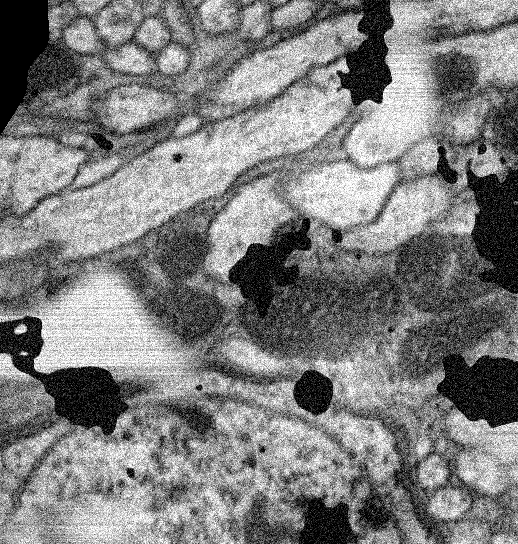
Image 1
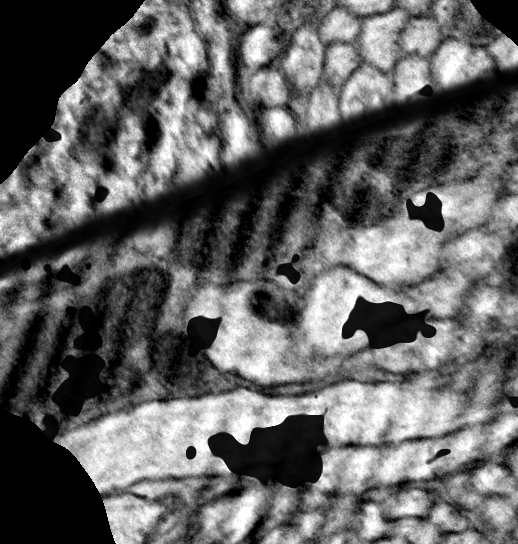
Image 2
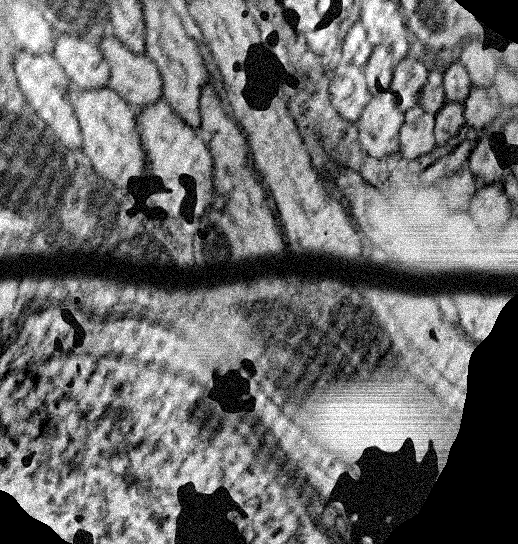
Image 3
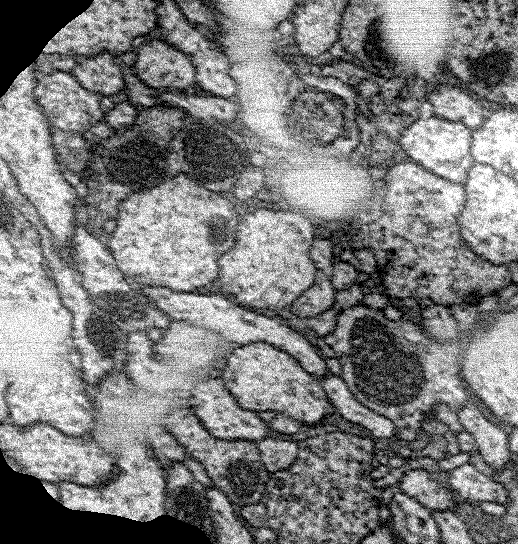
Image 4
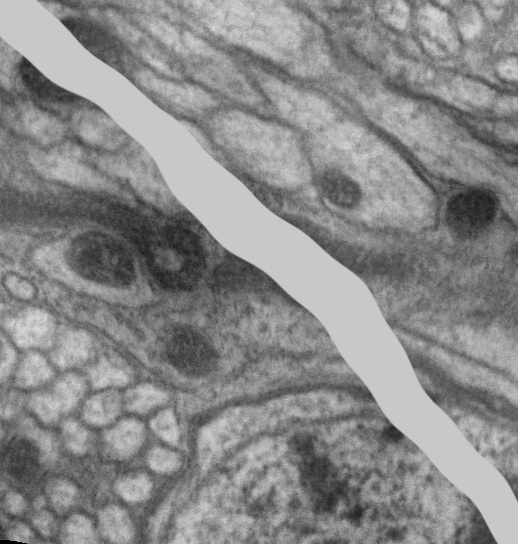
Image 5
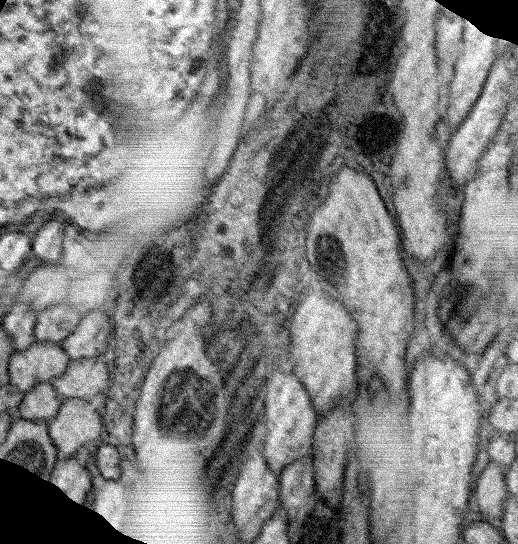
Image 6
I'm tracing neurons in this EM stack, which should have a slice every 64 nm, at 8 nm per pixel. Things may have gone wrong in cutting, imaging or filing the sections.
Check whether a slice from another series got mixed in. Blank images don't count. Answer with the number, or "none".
4

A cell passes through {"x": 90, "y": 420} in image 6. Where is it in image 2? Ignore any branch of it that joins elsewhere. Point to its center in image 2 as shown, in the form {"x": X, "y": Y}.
{"x": 454, "y": 66}

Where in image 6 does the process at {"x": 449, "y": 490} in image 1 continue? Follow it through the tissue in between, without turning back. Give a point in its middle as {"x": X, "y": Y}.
{"x": 11, "y": 250}

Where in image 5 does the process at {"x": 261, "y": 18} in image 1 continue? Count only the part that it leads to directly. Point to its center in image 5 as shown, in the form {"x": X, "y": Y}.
{"x": 434, "y": 31}

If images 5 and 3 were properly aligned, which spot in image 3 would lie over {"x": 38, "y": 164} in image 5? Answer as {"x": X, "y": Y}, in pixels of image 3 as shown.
{"x": 8, "y": 56}

